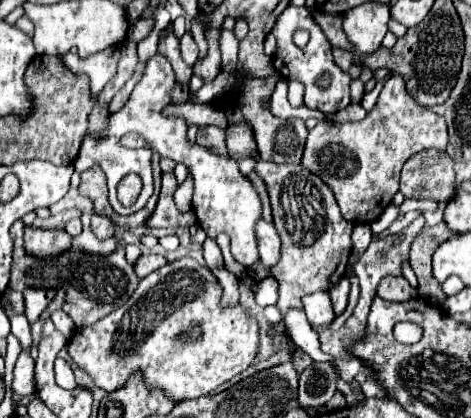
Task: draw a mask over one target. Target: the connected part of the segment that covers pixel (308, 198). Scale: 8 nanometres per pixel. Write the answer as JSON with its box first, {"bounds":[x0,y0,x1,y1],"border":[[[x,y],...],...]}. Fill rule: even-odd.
{"bounds":[249,158,353,374],"border":[[[257,158],[257,174],[267,182],[271,206],[273,206],[273,220],[275,228],[281,236],[281,260],[275,268],[265,268],[261,262],[255,266],[255,270],[249,270],[249,274],[257,280],[265,276],[273,276],[279,282],[279,300],[277,308],[281,312],[281,322],[271,324],[269,336],[273,346],[283,346],[291,350],[293,364],[297,374],[301,374],[305,368],[311,368],[315,362],[297,348],[285,328],[285,314],[289,310],[303,310],[303,296],[313,292],[329,292],[339,278],[347,274],[347,262],[351,256],[351,230],[353,224],[347,222],[339,206],[335,202],[335,196],[331,194],[329,186],[325,182],[319,182],[315,174],[309,170],[303,170],[301,164],[263,164]]]}

